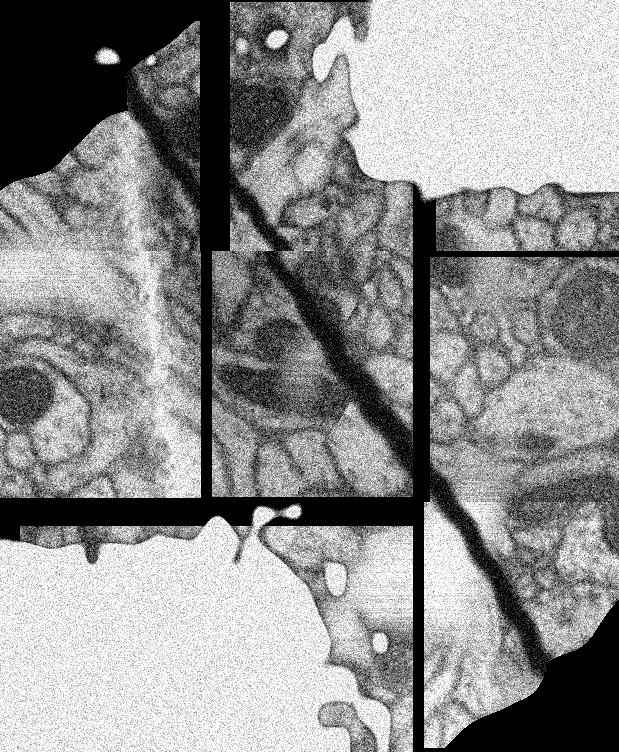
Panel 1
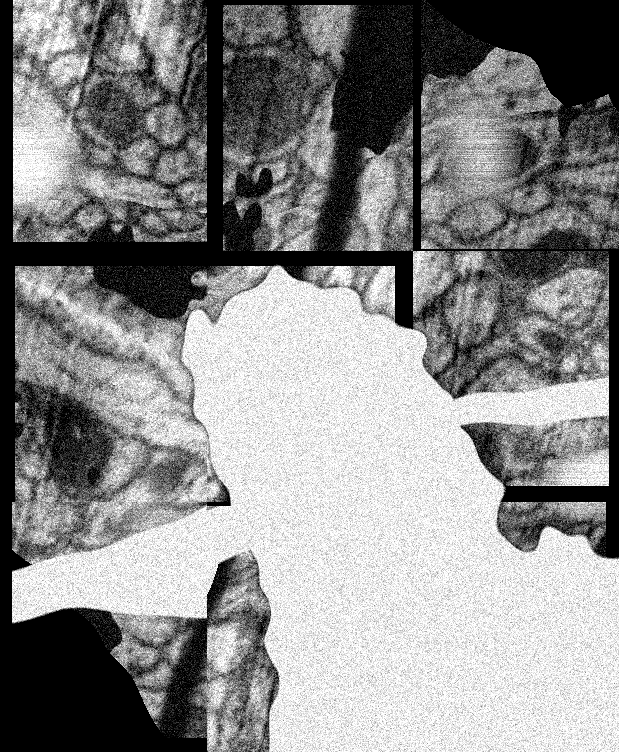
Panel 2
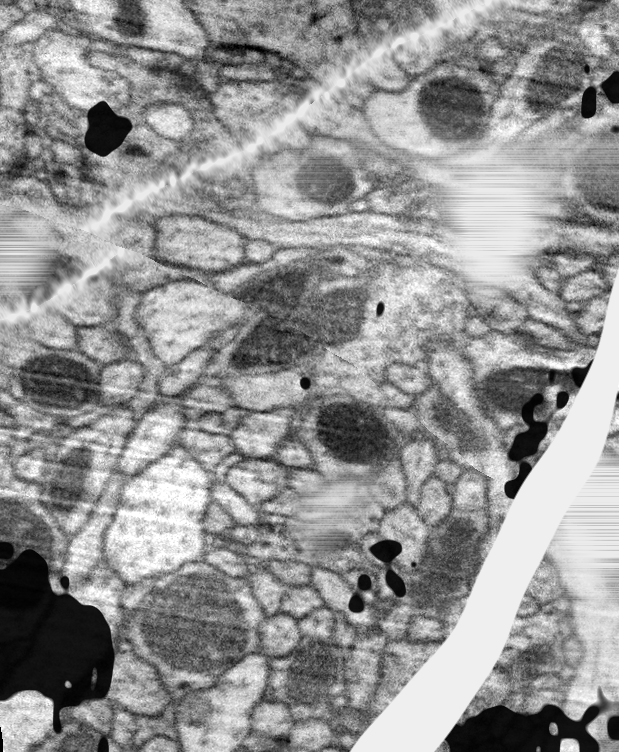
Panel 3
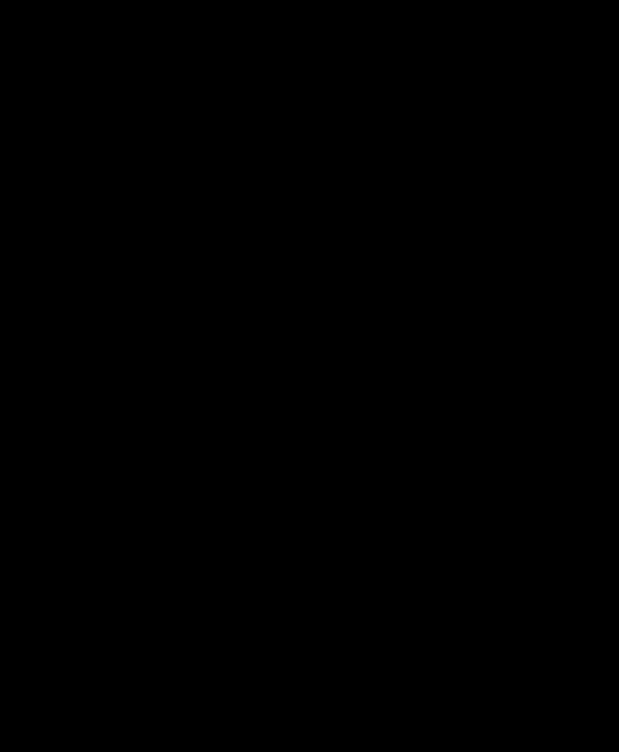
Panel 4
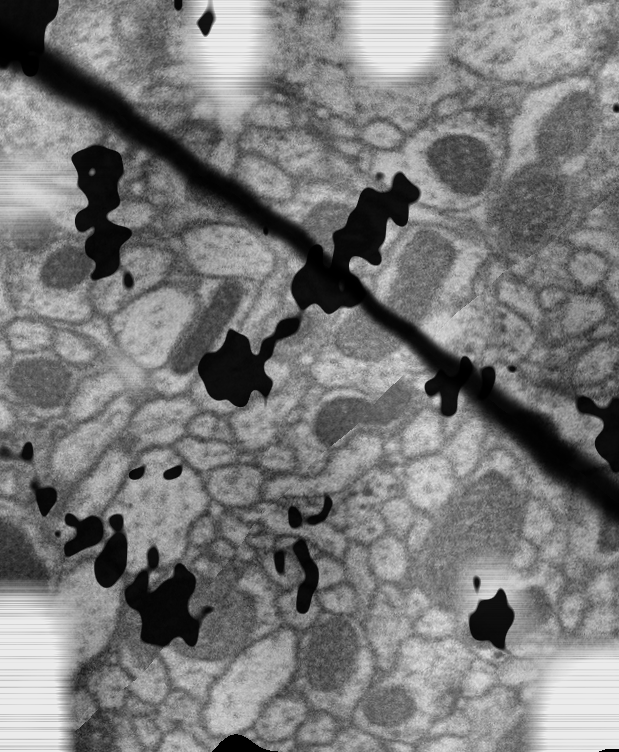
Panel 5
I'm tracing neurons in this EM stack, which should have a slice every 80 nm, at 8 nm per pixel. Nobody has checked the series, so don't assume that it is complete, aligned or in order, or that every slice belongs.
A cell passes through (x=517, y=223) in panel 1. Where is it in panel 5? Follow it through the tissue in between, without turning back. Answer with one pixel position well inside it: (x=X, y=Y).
(x=325, y=572)

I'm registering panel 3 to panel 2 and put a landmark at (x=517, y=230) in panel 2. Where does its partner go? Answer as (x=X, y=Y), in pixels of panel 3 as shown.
(x=87, y=313)

